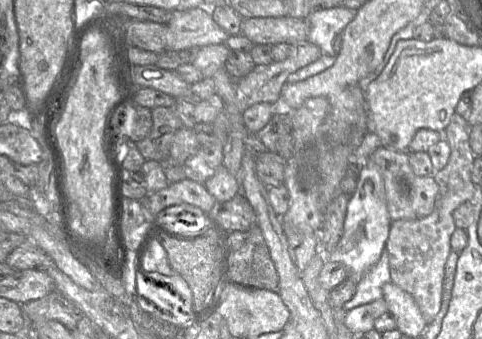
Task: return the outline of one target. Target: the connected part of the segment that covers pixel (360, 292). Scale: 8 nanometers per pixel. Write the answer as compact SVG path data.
M385 248L379 261L358 281L353 297L344 305L346 311L383 298L383 286L391 281L389 253Z

